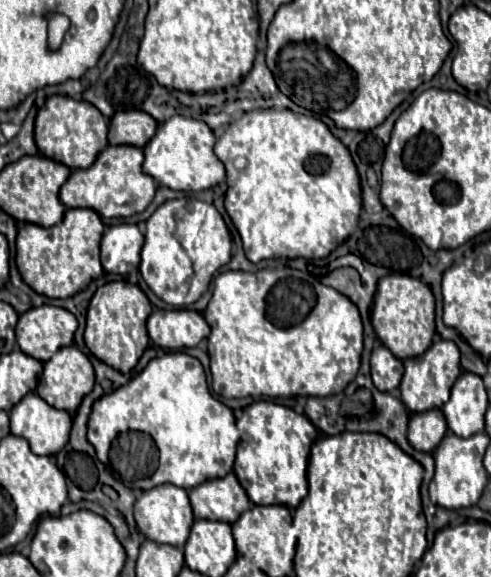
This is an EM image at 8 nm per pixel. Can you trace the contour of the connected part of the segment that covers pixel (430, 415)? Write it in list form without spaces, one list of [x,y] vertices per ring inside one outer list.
[[[438,408],[426,410],[422,414],[412,414],[408,422],[408,442],[420,452],[434,452],[446,430],[446,418]]]

